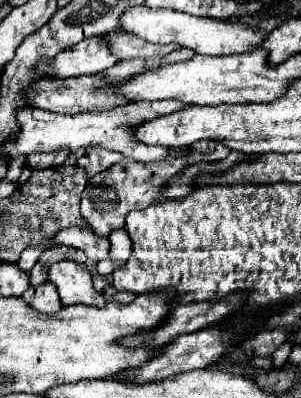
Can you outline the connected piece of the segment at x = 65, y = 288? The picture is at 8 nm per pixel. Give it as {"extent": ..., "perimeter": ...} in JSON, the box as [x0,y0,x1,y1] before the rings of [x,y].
{"extent":[48,260,104,306],"perimeter":[[[60,260],[50,264],[48,282],[58,288],[62,304],[86,300],[90,306],[104,306],[104,296],[92,288],[92,276],[84,264],[74,260]]]}

